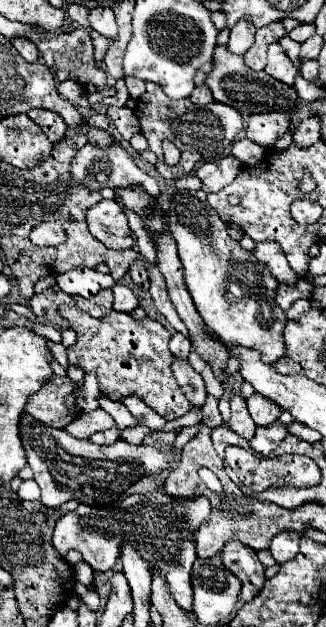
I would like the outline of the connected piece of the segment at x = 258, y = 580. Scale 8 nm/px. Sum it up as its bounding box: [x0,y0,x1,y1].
[222,541,264,601]

